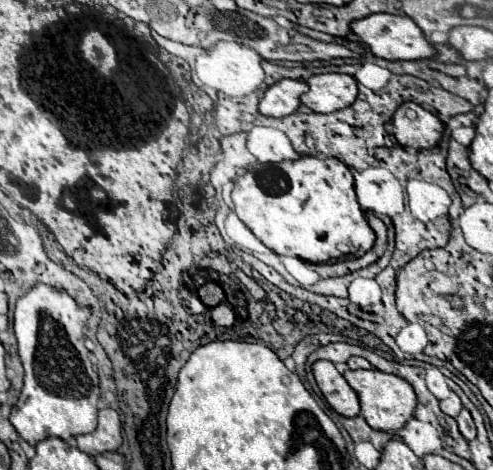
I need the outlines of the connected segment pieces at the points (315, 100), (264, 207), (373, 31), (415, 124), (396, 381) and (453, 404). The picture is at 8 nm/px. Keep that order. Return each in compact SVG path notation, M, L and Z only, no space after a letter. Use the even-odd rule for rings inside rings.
M316 74L306 80L308 92L300 96L312 112L330 114L350 106L356 100L358 84L348 74Z
M304 156L298 160L284 160L278 164L258 164L252 172L246 172L234 182L232 202L236 216L246 228L270 250L280 256L296 256L306 262L330 262L342 256L362 256L374 246L374 232L368 226L364 212L356 200L352 172L336 158Z
M370 14L362 20L356 20L352 24L352 30L366 46L370 46L372 54L386 58L386 60L428 60L438 54L434 44L430 44L430 40L426 40L424 32L408 16Z
M404 102L394 118L392 118L392 124L394 124L394 138L400 146L404 148L416 148L416 150L422 150L422 148L434 148L444 132L444 124L442 120L432 114L430 110L422 108L420 104L414 104L414 102ZM408 110L414 110L414 118L408 118Z
M372 368L372 370L346 370L342 376L358 394L360 416L364 416L364 420L370 424L370 428L384 430L384 432L398 432L414 416L416 394L406 380L402 380L394 374L380 372L376 368Z
M452 392L446 400L442 400L442 402L440 402L440 410L442 410L444 414L448 414L448 416L456 418L456 416L460 414L460 410L462 410L462 402L460 402L460 398Z

